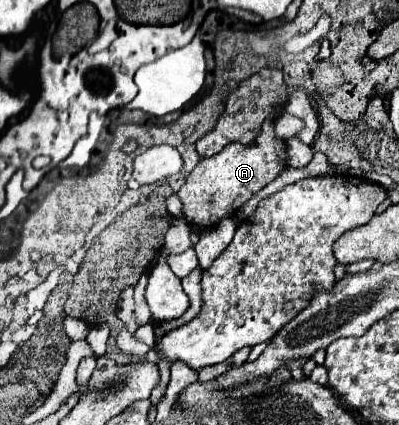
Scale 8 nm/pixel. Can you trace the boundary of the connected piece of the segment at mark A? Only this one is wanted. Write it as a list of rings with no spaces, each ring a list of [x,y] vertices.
[[[266,120],[262,124],[262,132],[258,134],[252,146],[230,144],[224,146],[224,150],[220,150],[218,154],[202,158],[196,164],[196,168],[188,174],[186,184],[176,194],[184,204],[184,216],[190,224],[212,228],[218,224],[220,218],[236,214],[238,208],[250,200],[252,194],[270,184],[284,168],[286,168],[286,144],[284,140],[276,138],[274,124]]]

